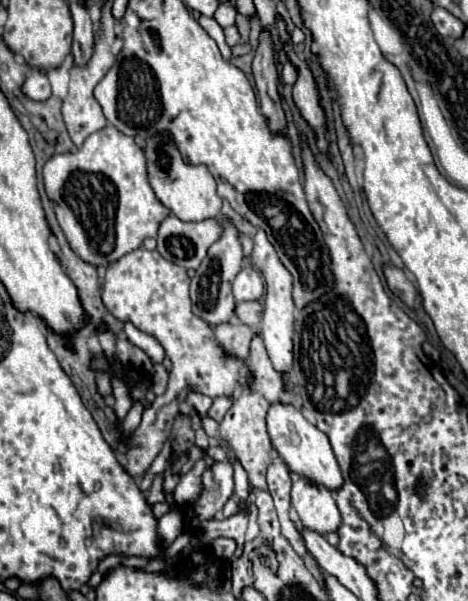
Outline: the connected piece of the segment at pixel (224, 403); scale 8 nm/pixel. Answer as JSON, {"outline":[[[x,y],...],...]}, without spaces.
{"outline":[[[218,396],[218,398],[214,398],[214,404],[208,410],[208,416],[214,418],[216,422],[220,422],[220,418],[224,418],[224,414],[230,410],[232,402],[234,402],[232,396]]]}

